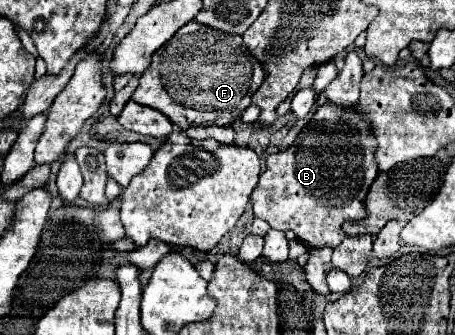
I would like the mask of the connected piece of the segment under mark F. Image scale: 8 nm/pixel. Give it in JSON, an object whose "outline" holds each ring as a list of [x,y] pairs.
{"outline":[[[192,20],[154,52],[132,100],[160,110],[182,130],[212,124],[230,126],[252,104],[252,94],[262,80],[264,70],[242,46],[242,36],[230,36]]]}

